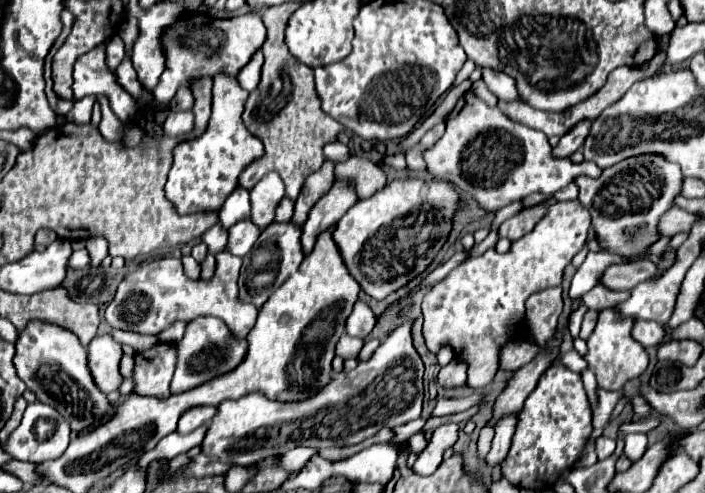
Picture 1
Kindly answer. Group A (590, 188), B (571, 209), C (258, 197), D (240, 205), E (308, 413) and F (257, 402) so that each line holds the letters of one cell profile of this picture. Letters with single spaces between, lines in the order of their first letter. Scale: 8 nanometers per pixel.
A
B
C
D
E F

